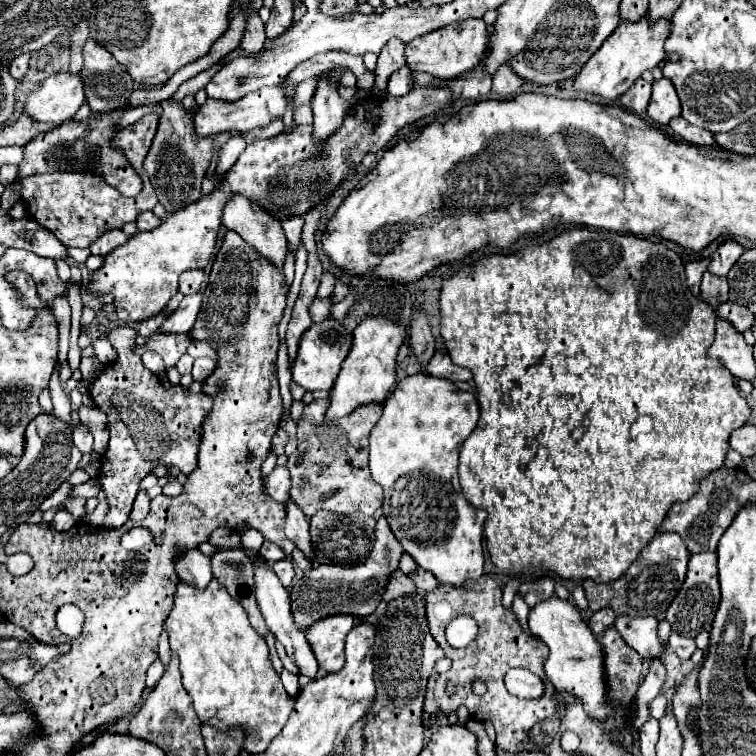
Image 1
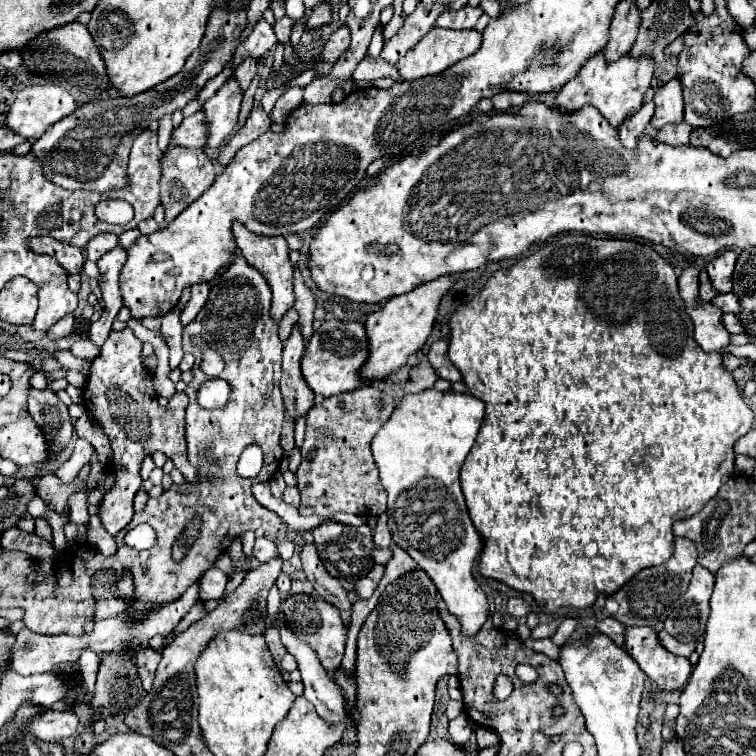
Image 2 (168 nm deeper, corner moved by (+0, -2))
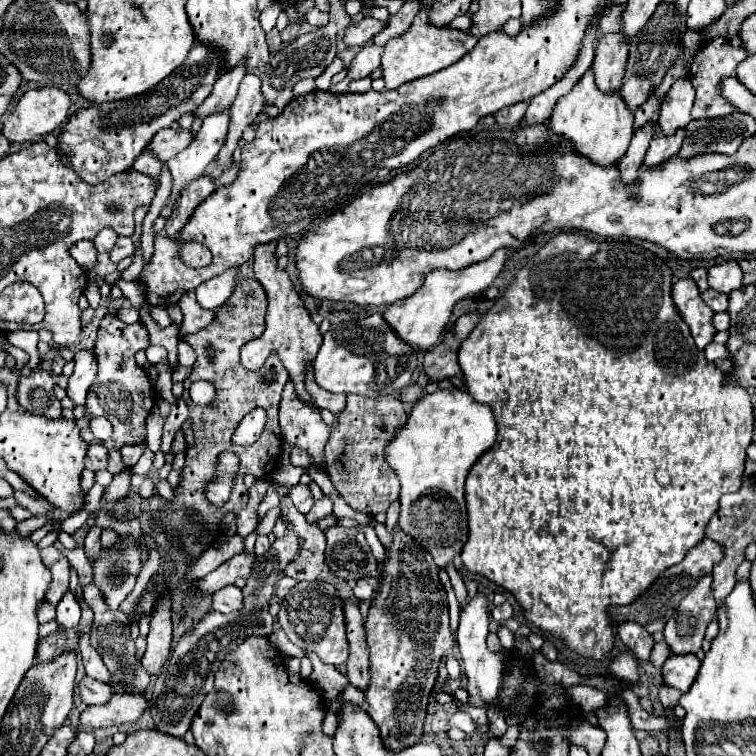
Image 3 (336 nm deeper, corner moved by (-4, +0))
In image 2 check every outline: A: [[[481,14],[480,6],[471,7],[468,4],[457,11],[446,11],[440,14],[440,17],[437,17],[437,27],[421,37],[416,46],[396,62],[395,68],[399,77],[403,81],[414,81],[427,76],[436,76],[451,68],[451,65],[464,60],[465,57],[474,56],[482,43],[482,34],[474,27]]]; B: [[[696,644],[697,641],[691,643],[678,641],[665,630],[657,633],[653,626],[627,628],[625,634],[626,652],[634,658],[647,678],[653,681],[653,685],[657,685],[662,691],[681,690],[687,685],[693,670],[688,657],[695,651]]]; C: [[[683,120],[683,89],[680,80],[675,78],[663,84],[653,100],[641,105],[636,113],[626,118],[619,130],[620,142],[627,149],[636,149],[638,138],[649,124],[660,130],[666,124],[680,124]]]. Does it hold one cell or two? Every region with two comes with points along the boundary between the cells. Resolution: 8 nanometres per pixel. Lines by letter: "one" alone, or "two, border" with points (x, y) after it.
A: two, border (437, 27), (456, 29), (474, 29)
B: two, border (657, 633), (657, 640), (665, 649), (687, 658)
C: two, border (653, 100), (654, 111), (649, 123)

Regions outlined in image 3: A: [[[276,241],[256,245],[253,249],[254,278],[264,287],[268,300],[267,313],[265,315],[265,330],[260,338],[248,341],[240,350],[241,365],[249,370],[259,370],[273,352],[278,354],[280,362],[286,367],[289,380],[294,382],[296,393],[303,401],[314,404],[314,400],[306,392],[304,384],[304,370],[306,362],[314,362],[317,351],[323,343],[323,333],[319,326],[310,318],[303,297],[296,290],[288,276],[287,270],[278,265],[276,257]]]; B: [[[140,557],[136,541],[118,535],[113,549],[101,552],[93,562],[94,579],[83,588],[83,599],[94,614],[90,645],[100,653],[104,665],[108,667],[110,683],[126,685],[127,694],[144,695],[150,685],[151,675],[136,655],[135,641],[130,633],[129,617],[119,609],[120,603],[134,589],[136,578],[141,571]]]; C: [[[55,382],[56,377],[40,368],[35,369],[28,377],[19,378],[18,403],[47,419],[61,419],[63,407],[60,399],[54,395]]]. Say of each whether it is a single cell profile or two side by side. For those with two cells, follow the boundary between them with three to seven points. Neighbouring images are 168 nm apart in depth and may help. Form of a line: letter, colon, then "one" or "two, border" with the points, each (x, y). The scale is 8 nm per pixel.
A: one
B: two, border (92, 582), (102, 591), (104, 601), (110, 607), (118, 609)
C: one

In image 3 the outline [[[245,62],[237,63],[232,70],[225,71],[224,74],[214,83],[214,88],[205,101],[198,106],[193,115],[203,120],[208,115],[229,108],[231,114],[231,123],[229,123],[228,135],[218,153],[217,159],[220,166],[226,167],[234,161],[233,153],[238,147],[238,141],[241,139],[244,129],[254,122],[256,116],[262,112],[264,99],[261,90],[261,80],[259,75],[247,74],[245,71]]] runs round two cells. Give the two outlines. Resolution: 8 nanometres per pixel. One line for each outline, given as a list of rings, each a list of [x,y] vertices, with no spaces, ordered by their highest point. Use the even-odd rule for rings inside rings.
[[[243,61],[237,63],[232,70],[225,71],[220,79],[217,79],[216,83],[214,83],[214,88],[193,115],[203,120],[208,115],[232,106],[239,89],[239,83],[241,83],[244,75],[247,75],[245,69],[245,62]]]
[[[244,75],[239,83],[236,98],[229,107],[231,123],[229,123],[226,141],[217,156],[220,166],[226,167],[234,161],[233,153],[238,147],[238,141],[241,139],[244,129],[253,123],[256,116],[262,112],[263,104],[259,75]]]

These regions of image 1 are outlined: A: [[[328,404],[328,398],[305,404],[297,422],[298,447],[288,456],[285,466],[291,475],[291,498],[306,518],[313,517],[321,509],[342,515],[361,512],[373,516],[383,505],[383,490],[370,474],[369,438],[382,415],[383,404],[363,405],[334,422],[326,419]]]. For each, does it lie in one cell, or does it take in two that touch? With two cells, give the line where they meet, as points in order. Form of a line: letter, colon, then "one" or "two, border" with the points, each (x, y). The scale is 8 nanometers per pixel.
A: one

